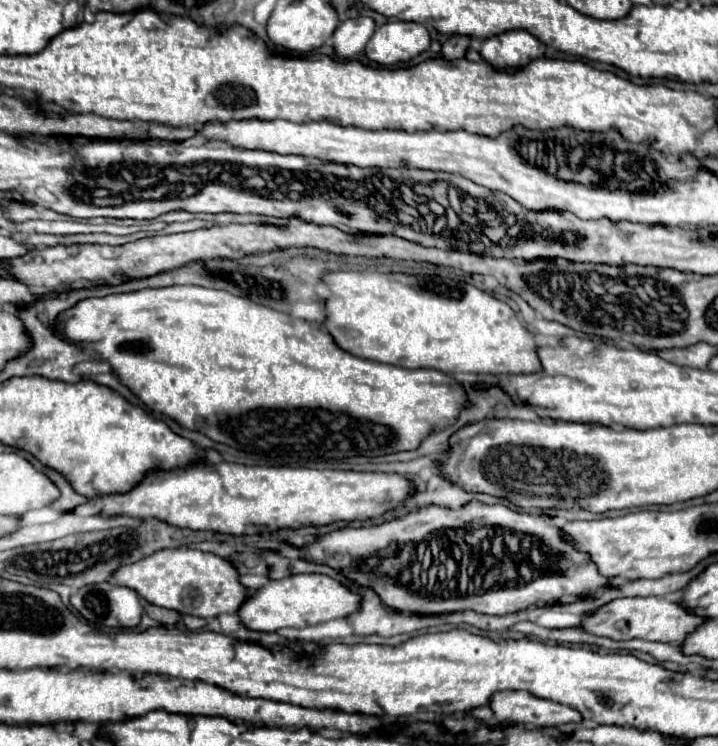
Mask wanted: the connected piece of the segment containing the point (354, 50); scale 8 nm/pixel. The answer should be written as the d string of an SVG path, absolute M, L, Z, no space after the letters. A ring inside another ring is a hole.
M366 16L350 18L342 22L332 34L332 46L338 58L352 60L358 52L364 50L368 38L374 32L374 20Z

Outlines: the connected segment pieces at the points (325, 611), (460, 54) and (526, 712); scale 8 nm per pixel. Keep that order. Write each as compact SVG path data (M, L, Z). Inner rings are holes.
M294 574L282 580L270 580L258 592L250 594L238 610L244 626L258 632L276 632L280 628L308 628L336 618L346 618L362 610L362 596L326 574Z
M452 36L448 38L444 44L442 44L442 50L440 50L440 56L444 60L458 60L458 58L464 58L464 52L470 44L470 38L466 36Z
M502 690L490 696L488 704L494 712L494 722L516 724L524 728L544 728L544 726L564 726L570 722L580 722L580 712L570 706L536 698L528 692Z

